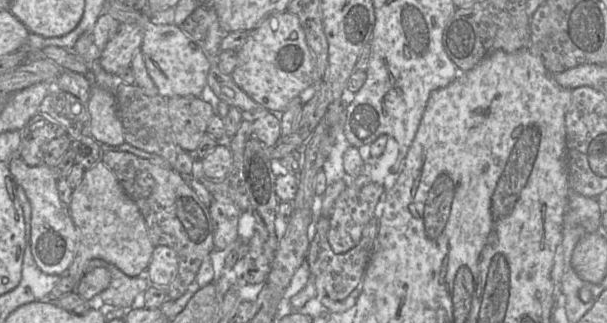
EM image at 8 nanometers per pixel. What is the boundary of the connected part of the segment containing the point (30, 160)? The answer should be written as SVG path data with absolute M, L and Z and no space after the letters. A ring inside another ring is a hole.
M40 111L19 131L21 143L18 155L32 167L43 164L44 154L51 140L67 134L61 123Z

